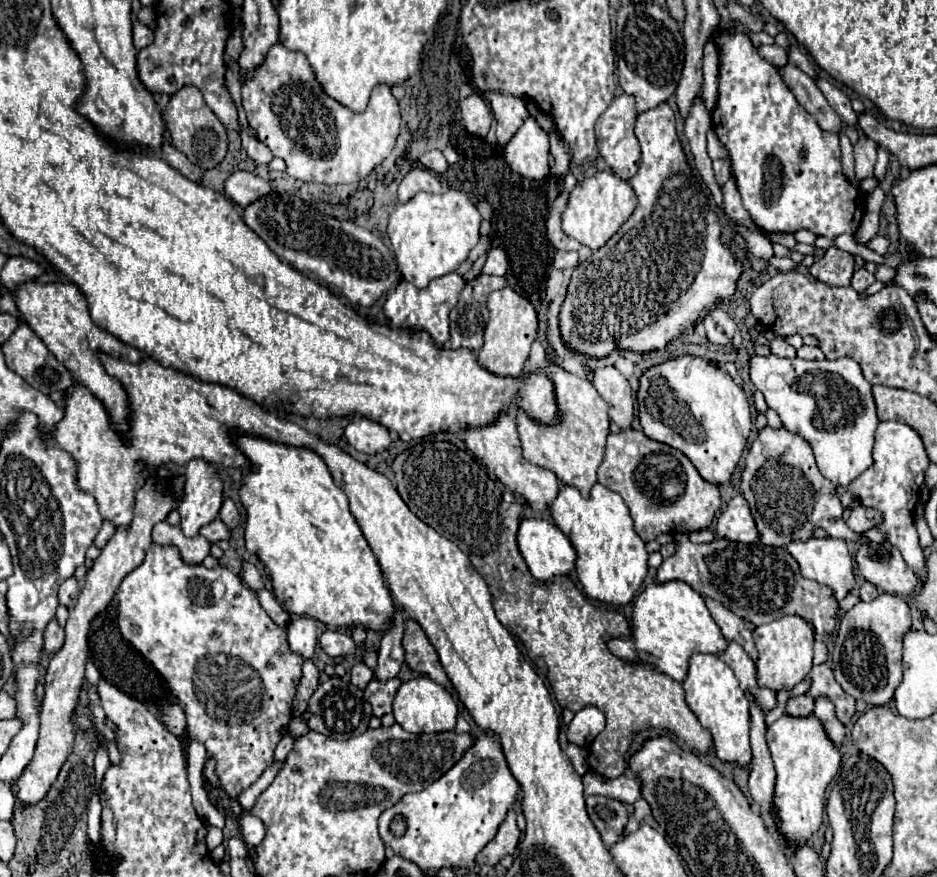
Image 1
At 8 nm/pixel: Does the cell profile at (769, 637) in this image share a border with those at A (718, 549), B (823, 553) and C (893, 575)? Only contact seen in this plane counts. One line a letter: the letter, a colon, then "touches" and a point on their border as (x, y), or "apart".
A: touches (789, 615)
B: apart
C: apart

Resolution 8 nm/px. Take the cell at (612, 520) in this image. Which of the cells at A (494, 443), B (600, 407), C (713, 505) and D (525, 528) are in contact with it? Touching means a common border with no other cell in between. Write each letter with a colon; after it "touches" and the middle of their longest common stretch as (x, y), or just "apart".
A: touches (555, 497)
B: touches (579, 491)
C: touches (626, 507)
D: touches (568, 539)

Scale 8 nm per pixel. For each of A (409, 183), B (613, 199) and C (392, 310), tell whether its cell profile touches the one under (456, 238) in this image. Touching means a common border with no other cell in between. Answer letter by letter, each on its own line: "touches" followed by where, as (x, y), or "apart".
A: touches (421, 191)
B: apart
C: touches (430, 280)

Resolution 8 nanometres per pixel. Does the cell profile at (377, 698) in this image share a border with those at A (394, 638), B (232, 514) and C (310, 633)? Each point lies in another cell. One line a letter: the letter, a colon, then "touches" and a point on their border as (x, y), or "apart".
A: touches (386, 680)
B: apart
C: apart

